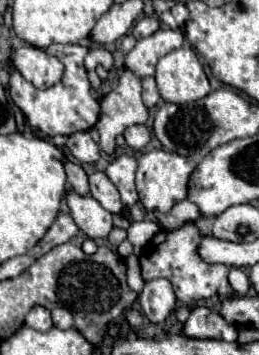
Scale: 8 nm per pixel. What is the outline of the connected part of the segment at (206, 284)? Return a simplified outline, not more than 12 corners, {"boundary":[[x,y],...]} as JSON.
{"boundary":[[195,225],[159,231],[139,261],[177,301],[231,297],[227,265],[197,255]]}

